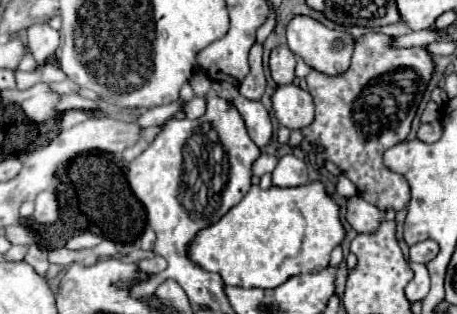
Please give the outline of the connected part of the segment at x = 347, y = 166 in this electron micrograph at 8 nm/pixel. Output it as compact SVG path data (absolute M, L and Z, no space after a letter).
M366 33L356 39L352 63L346 73L326 77L310 71L306 77L308 93L316 105L316 119L302 133L306 141L318 139L324 145L326 151L318 155L318 163L322 165L324 159L336 163L358 187L358 195L382 211L400 211L410 201L408 183L400 173L392 173L384 165L384 151L406 141L434 69L434 57L426 47L396 47L390 35Z

